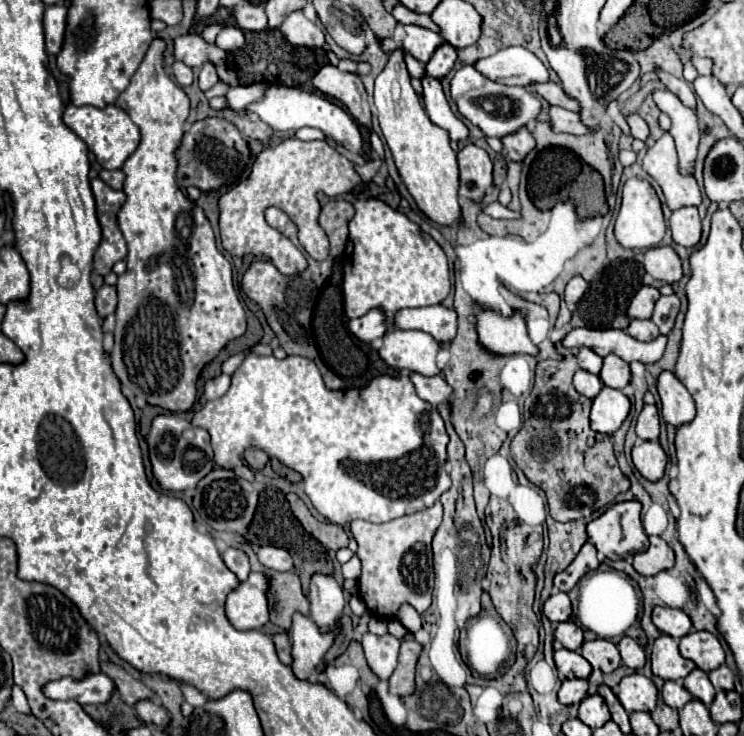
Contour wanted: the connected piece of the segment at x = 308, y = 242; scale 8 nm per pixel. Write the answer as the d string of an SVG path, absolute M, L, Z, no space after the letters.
M288 138L278 146L268 146L258 154L250 178L220 198L222 246L234 256L266 254L282 274L298 274L300 266L288 266L288 262L294 262L290 252L298 248L266 222L266 208L276 206L284 210L300 230L300 244L314 260L318 260L318 217L321 206L316 200L316 194L344 194L350 190L350 186L360 182L362 178L354 170L354 164L324 140L302 142Z

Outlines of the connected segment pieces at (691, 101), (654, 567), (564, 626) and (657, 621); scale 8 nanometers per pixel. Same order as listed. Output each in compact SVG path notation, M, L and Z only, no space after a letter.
M658 72L658 78L664 82L664 86L674 92L686 106L690 108L696 108L696 96L694 96L694 90L688 86L688 82L680 80L680 78L674 78L674 76L666 76L662 72Z
M650 536L648 550L638 552L634 556L634 568L642 576L656 576L658 572L668 570L672 566L674 566L674 552L660 536Z
M560 622L554 636L568 650L580 650L580 646L584 642L582 628L576 622Z
M656 606L652 612L652 622L660 632L664 632L672 638L682 638L692 628L692 622L686 612L674 610L668 606Z

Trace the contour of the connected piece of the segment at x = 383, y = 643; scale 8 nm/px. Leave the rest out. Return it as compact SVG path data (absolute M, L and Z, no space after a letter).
M366 632L362 638L362 646L364 646L364 654L366 654L370 670L380 680L388 680L396 668L396 662L398 662L400 640L394 638L392 634L376 636L376 634Z

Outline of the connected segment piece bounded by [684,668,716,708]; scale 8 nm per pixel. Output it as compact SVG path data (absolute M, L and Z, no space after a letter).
M692 670L690 672L690 676L686 676L684 678L684 688L696 698L696 700L700 700L706 708L712 704L712 700L714 700L714 686L712 686L712 682L710 682L710 678L708 678L708 674L706 672L702 672L702 670Z

